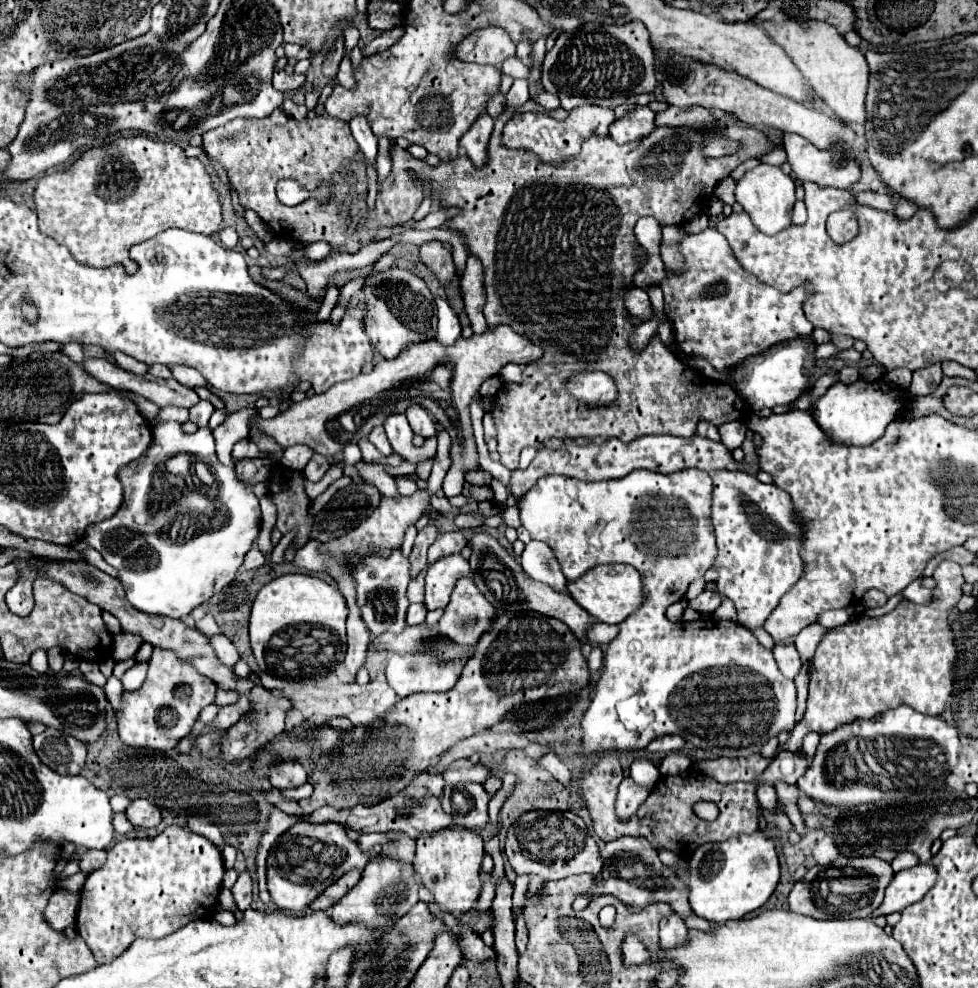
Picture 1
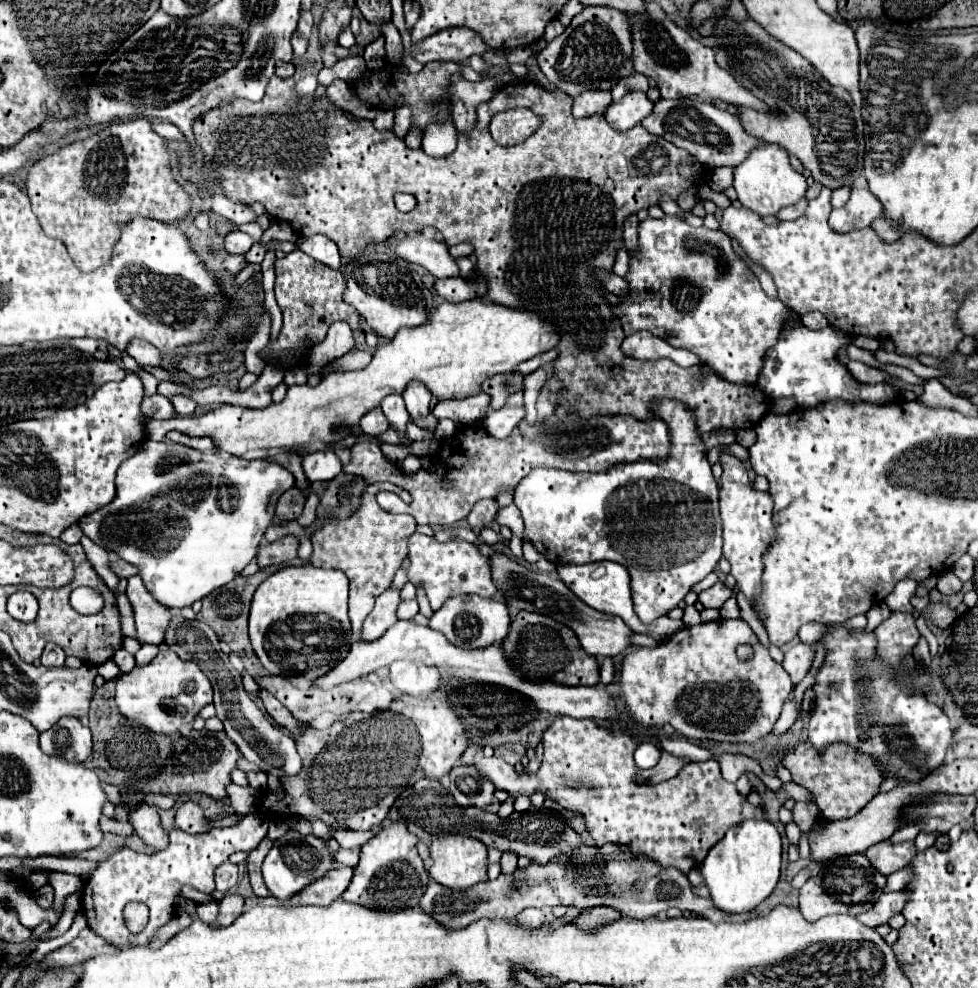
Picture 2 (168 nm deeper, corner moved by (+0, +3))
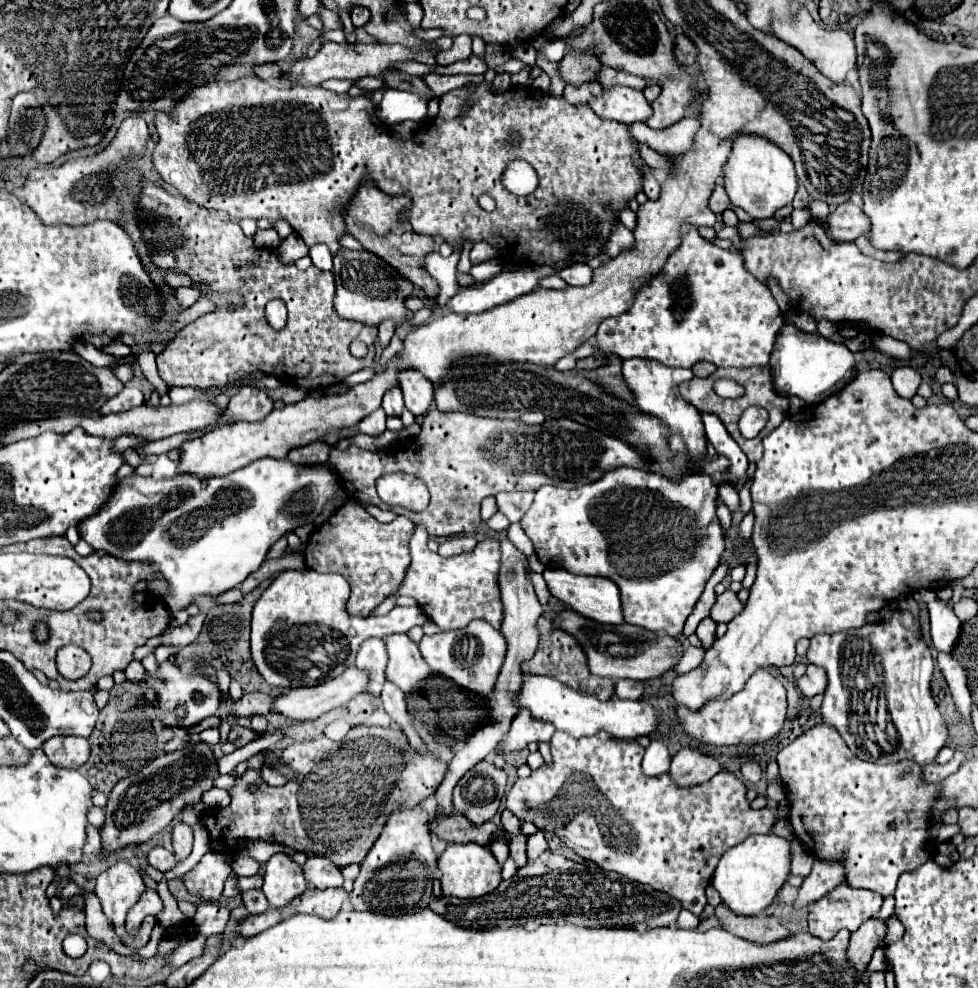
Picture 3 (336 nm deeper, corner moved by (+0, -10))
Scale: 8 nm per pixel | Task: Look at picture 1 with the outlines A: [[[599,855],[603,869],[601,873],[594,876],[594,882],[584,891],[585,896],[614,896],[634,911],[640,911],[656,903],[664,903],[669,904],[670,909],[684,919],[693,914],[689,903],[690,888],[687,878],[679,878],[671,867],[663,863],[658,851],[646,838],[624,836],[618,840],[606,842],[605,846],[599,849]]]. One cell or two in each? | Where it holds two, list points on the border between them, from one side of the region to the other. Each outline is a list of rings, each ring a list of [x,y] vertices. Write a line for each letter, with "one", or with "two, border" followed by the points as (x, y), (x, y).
A: one

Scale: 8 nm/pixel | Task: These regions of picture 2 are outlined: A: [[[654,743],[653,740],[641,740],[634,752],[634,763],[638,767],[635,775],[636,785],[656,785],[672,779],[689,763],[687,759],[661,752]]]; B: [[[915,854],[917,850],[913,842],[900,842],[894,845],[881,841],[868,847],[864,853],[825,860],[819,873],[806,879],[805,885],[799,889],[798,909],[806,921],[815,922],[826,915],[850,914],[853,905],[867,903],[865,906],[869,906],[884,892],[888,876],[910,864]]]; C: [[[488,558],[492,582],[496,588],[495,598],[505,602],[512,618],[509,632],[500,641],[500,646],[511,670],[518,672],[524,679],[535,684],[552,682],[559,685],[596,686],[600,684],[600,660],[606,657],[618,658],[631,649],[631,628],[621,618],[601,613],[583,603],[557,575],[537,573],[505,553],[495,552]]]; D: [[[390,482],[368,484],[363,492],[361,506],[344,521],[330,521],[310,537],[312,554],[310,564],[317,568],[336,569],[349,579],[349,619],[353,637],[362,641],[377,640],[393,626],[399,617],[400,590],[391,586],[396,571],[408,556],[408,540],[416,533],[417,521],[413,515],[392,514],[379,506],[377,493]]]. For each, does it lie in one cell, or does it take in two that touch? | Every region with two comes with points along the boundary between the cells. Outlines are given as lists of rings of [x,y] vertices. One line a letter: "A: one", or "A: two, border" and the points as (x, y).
A: two, border (662, 752), (658, 761), (651, 768), (638, 770)
B: two, border (864, 853), (868, 861), (887, 876)
C: two, border (513, 618), (520, 610), (550, 616), (564, 623), (574, 633), (580, 646), (599, 660)
D: two, border (390, 586), (374, 600), (372, 608), (364, 618), (358, 637)

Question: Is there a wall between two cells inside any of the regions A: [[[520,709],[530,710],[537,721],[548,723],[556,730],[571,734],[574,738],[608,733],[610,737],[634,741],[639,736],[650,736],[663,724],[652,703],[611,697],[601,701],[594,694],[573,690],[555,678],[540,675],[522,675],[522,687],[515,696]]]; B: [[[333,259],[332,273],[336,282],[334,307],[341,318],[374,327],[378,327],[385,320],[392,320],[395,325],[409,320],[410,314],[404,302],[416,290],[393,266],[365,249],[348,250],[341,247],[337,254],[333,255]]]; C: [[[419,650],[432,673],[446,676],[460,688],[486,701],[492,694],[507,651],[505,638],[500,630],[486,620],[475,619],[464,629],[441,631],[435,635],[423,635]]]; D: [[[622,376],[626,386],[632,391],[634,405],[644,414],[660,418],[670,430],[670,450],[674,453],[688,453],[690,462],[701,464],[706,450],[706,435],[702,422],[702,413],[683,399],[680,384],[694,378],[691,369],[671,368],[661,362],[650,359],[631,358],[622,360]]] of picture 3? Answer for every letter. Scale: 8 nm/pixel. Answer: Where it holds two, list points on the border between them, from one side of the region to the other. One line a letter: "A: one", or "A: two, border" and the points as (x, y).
A: one
B: one
C: one
D: one

